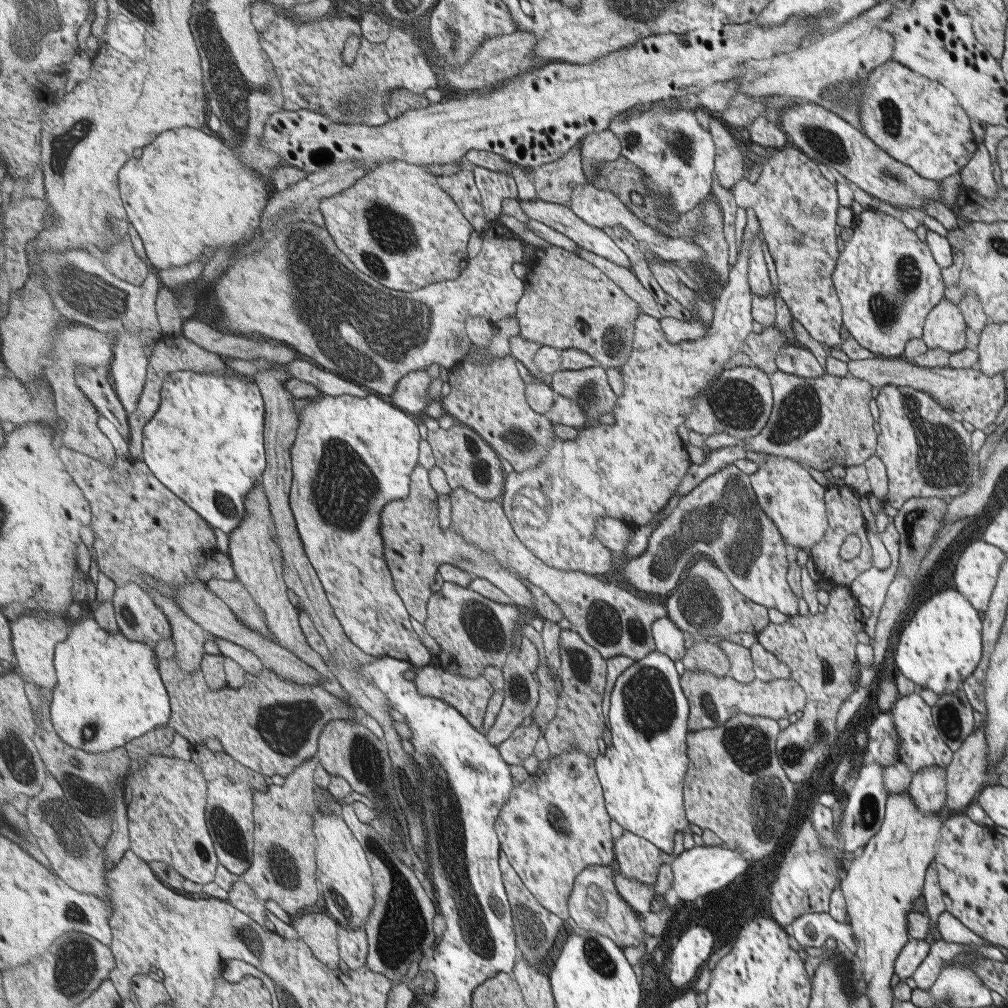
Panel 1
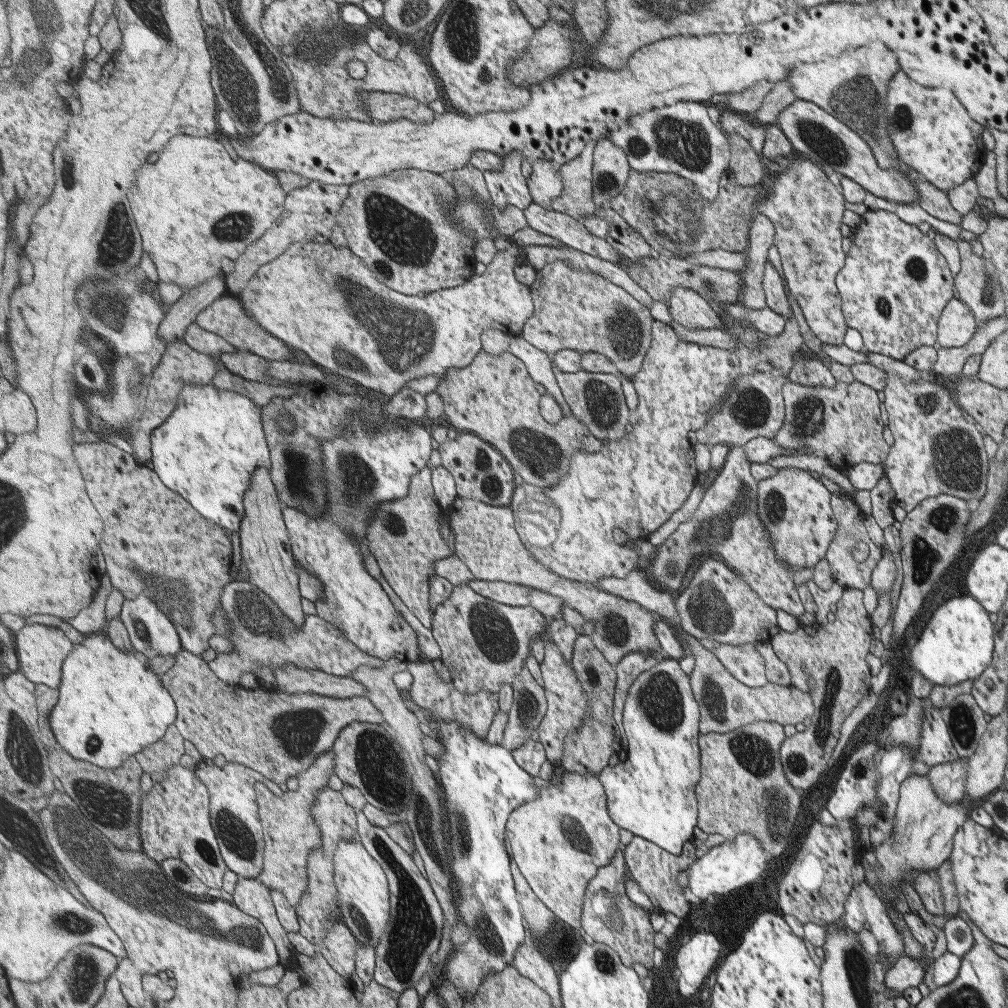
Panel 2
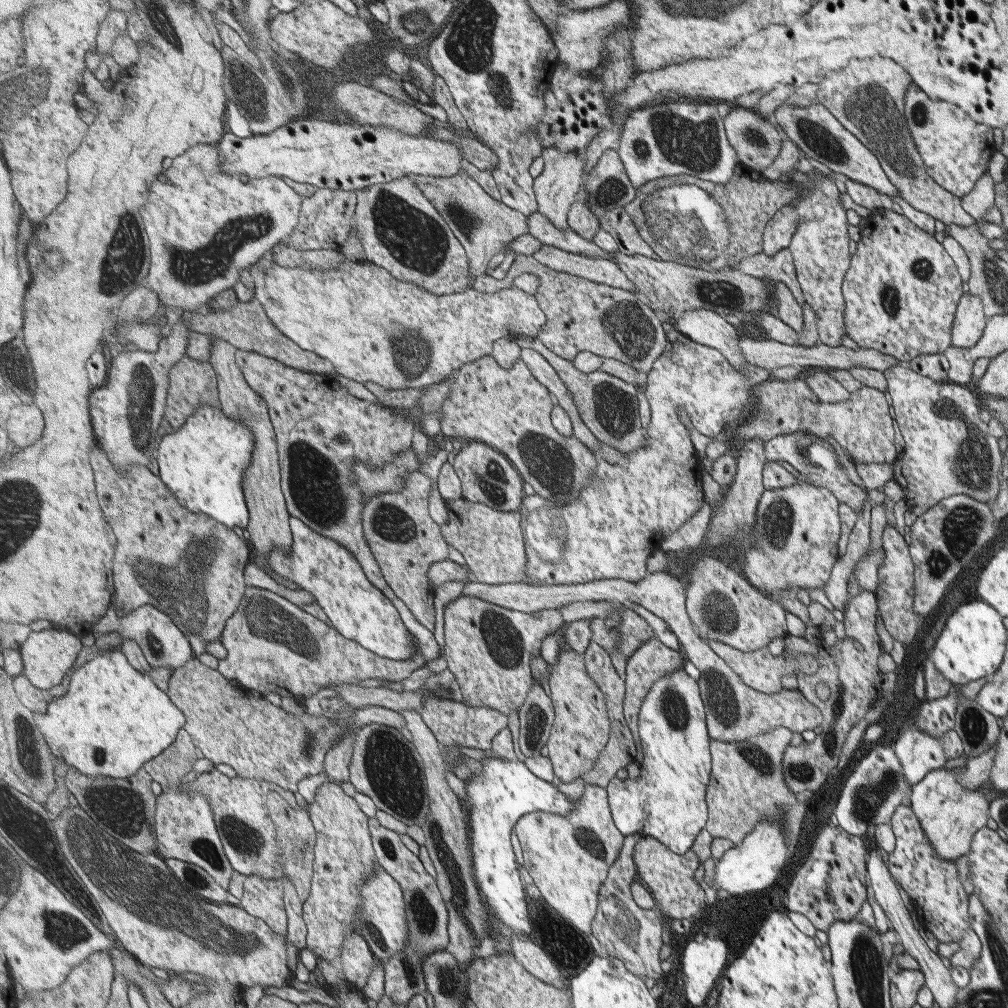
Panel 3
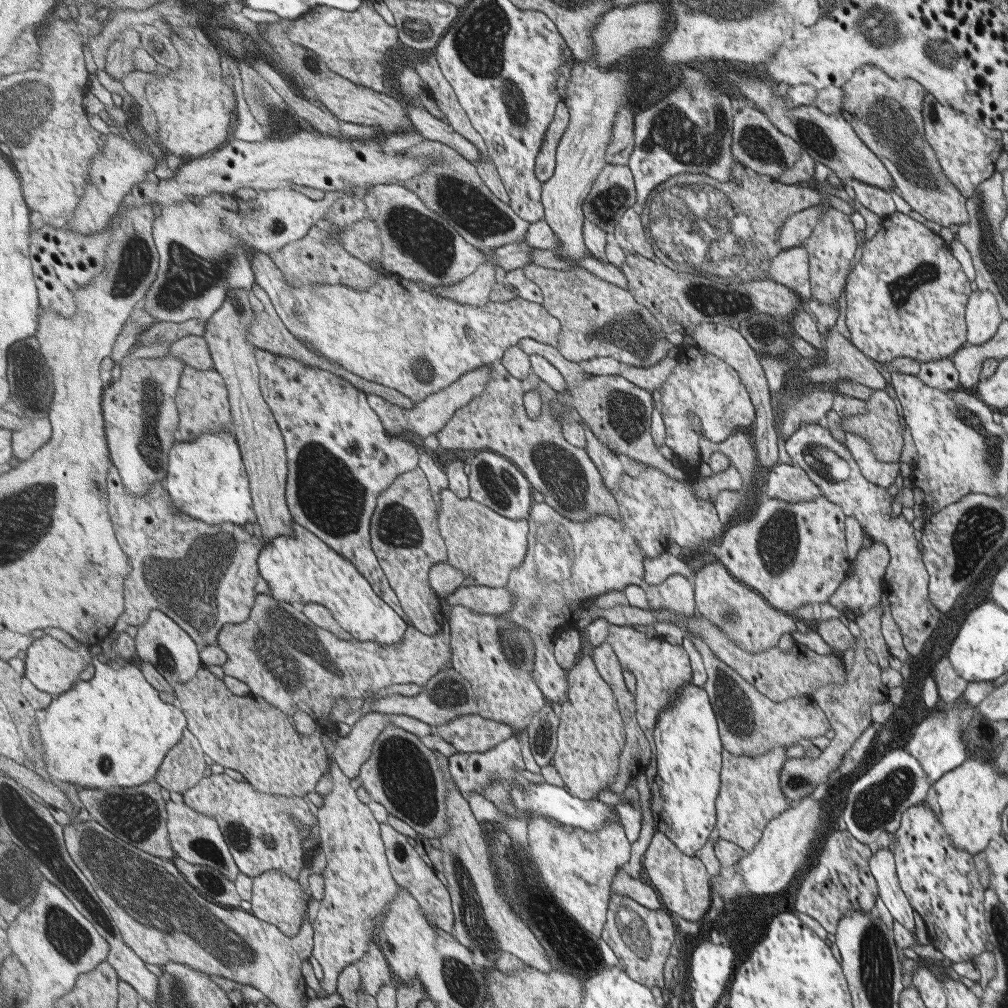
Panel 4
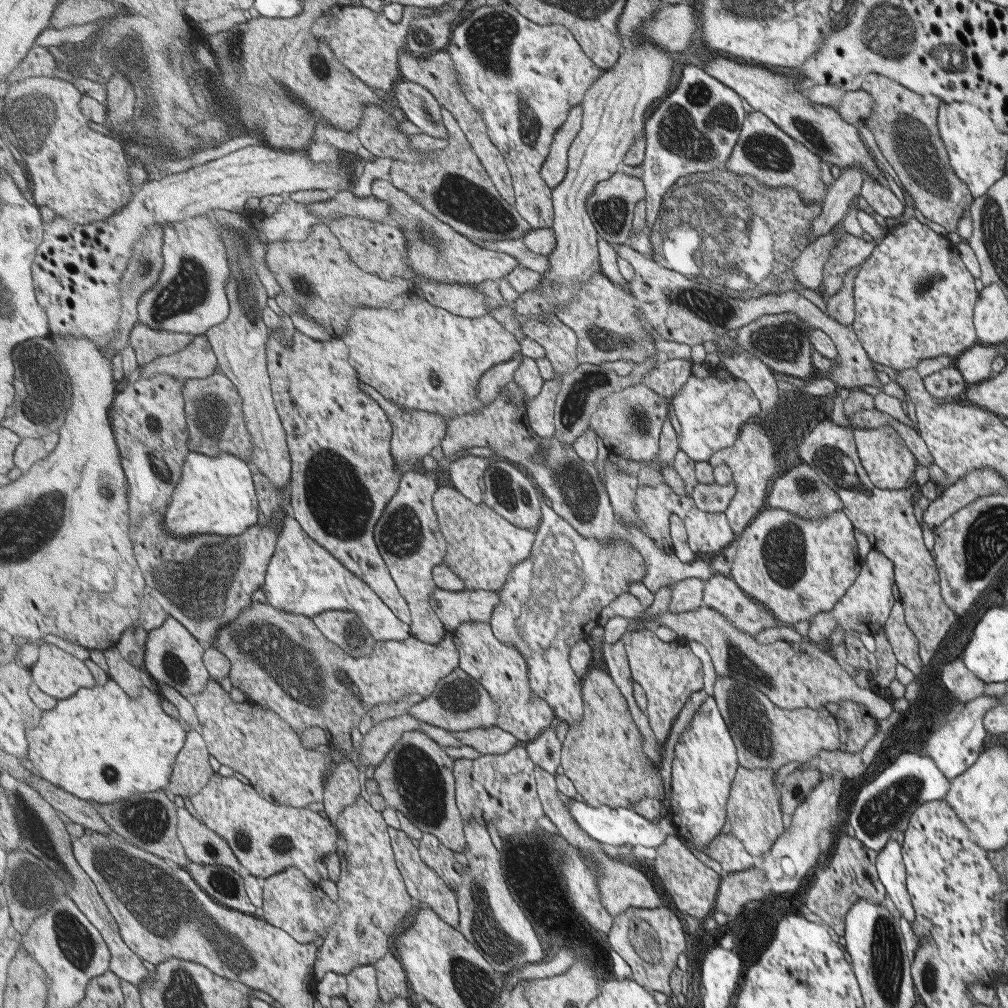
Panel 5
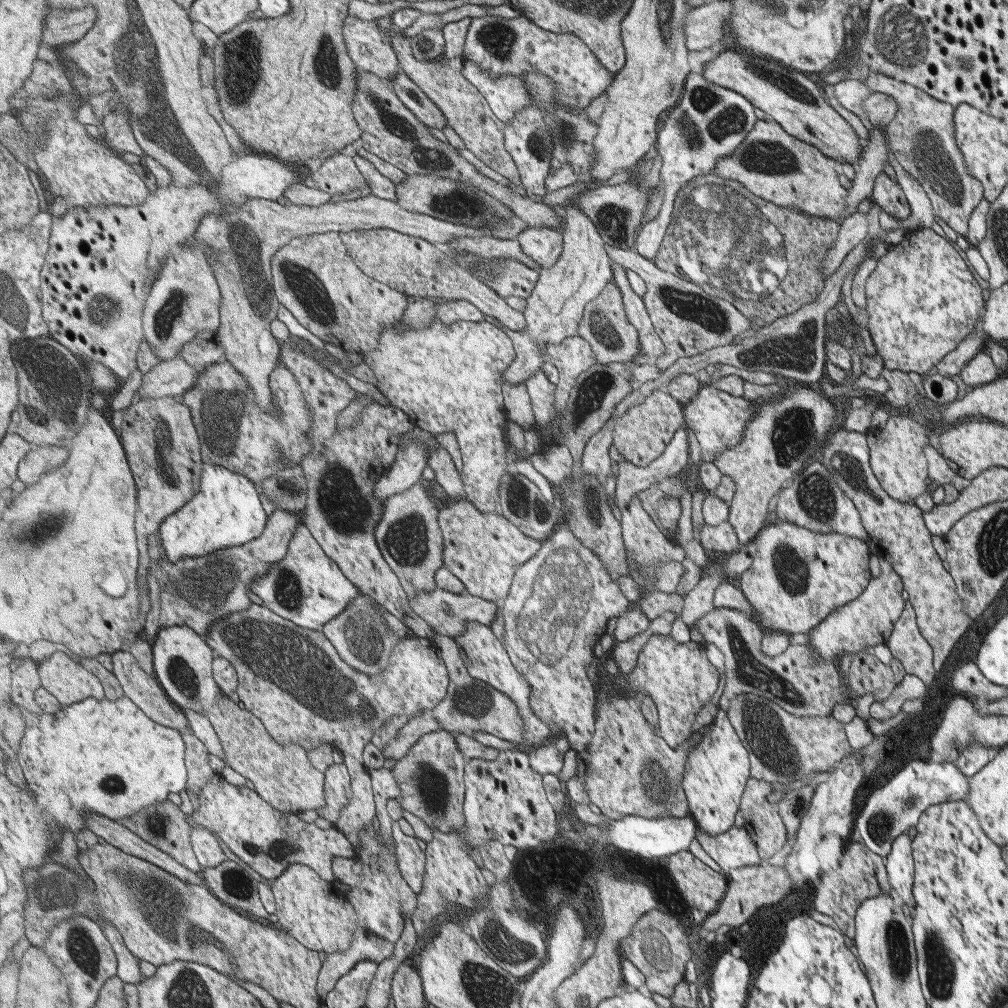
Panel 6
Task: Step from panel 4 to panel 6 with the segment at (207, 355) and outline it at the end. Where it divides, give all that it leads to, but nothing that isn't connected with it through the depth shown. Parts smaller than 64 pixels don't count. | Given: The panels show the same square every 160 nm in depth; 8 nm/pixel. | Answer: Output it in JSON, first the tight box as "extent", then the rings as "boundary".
{"extent":[139,356,203,399],"boundary":[[[180,356],[171,361],[160,361],[144,374],[139,395],[147,398],[171,396],[178,399],[189,388],[195,386],[202,371],[203,369],[191,366]]]}

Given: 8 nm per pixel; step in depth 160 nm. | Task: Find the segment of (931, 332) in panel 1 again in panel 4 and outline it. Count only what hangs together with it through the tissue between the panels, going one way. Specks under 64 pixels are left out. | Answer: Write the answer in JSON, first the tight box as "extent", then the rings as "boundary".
{"extent":[964,290,1002,345],"boundary":[[[988,290],[971,292],[964,308],[966,344],[980,345],[996,333],[1002,318]]]}

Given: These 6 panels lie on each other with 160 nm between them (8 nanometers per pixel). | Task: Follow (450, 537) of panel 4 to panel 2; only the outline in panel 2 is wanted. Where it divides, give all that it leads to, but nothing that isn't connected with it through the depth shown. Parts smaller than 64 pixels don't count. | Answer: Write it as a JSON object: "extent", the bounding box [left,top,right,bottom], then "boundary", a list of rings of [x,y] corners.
{"extent":[446,496,668,665],"boundary":[[[459,496],[447,508],[446,518],[454,533],[452,546],[476,579],[522,585],[564,598],[565,605],[581,612],[593,624],[595,633],[591,638],[611,664],[616,665],[634,652],[649,653],[660,659],[668,658],[654,635],[654,624],[659,619],[658,616],[632,600],[597,588],[596,584],[565,579],[547,570],[531,556],[531,552],[521,542],[510,507],[485,504],[477,499]]]}

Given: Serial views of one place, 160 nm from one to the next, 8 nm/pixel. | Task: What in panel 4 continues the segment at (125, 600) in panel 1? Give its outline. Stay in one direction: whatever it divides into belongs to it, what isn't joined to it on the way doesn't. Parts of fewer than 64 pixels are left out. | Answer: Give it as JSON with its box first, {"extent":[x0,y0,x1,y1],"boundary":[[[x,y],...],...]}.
{"extent":[134,608,205,686],"boundary":[[[159,608],[149,612],[145,623],[137,627],[134,646],[138,656],[154,664],[171,686],[189,683],[205,666],[201,657],[201,649],[193,637]]]}

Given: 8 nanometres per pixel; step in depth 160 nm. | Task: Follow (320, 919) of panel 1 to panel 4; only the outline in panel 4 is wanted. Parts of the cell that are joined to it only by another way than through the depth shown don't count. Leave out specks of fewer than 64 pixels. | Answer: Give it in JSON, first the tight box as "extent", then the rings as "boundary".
{"extent":[355,942,397,996],"boundary":[[[372,942],[369,946],[369,952],[355,965],[360,968],[365,992],[378,996],[386,984],[397,984],[397,977],[381,948]]]}

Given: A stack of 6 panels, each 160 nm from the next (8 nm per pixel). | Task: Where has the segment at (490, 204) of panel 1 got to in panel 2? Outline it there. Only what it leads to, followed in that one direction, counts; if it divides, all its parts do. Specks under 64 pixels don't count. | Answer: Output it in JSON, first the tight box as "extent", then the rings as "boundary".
{"extent":[483,152,533,211],"boundary":[[[521,152],[504,156],[504,165],[501,170],[483,170],[485,182],[489,192],[493,194],[493,202],[501,210],[505,207],[515,206],[525,211],[533,202],[528,178],[521,170],[524,156]]]}

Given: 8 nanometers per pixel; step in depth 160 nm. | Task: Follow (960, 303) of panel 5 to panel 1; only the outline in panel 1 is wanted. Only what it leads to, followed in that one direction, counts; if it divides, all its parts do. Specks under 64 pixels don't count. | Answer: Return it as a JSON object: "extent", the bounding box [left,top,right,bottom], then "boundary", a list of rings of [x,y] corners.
{"extent":[834,210,945,357],"boundary":[[[862,210],[853,216],[854,224],[842,245],[843,250],[835,265],[834,287],[842,305],[842,326],[863,348],[881,357],[902,357],[910,339],[922,338],[926,316],[945,295],[941,269],[926,242],[921,242],[915,231],[909,230],[883,212]]]}

